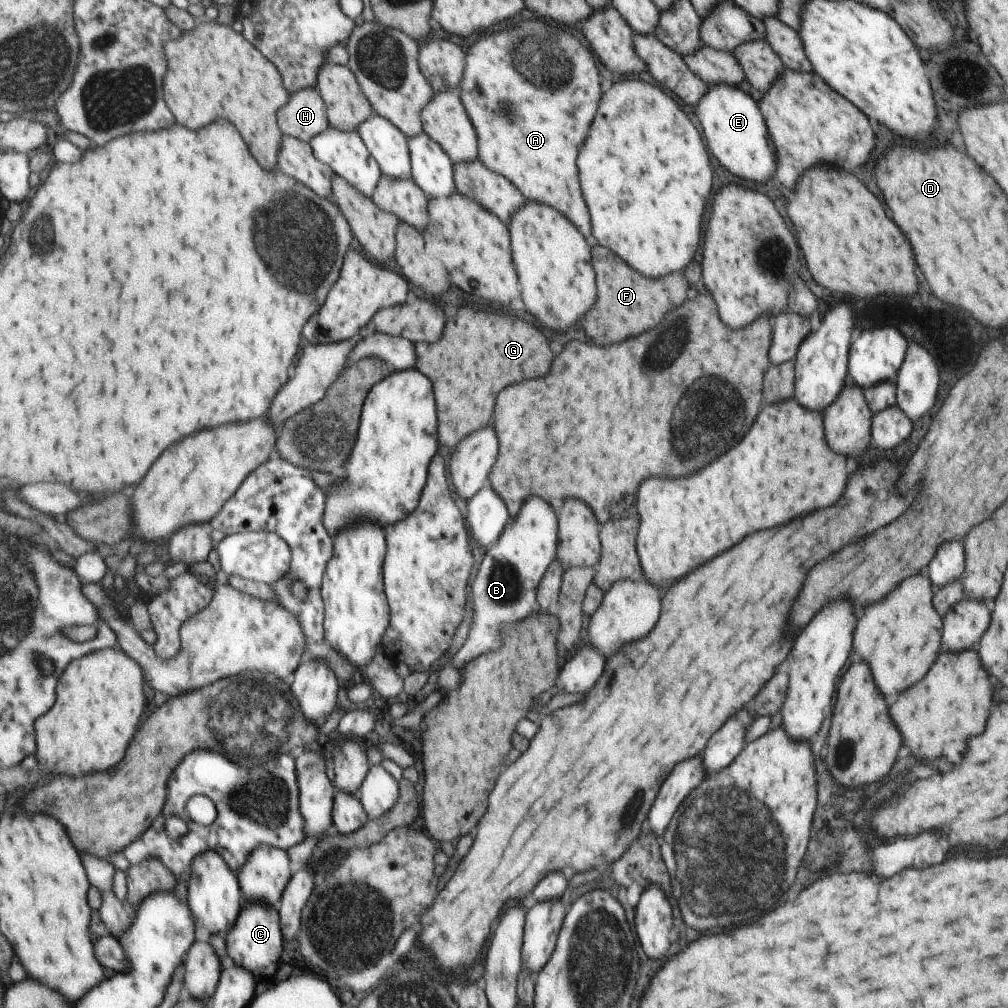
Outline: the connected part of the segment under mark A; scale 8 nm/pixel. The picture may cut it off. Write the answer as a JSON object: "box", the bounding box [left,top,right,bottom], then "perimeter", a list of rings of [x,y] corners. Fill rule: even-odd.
{"box":[458,15,599,239],"perimeter":[[[533,15],[529,19],[513,20],[511,26],[501,25],[501,30],[492,30],[493,32],[485,32],[480,35],[475,42],[470,44],[471,48],[466,54],[466,70],[462,75],[458,92],[463,92],[463,104],[467,104],[467,112],[471,112],[471,120],[475,120],[475,132],[479,132],[479,162],[485,165],[491,172],[503,175],[507,180],[511,181],[513,186],[523,194],[526,200],[533,200],[539,204],[547,204],[551,208],[555,208],[561,212],[563,216],[567,216],[567,220],[575,220],[574,224],[580,229],[583,236],[587,239],[591,238],[591,224],[589,224],[589,214],[587,208],[583,204],[581,192],[579,192],[579,182],[577,182],[577,168],[575,168],[575,158],[579,152],[579,146],[585,140],[587,128],[591,124],[591,118],[595,116],[597,104],[599,104],[599,84],[597,84],[597,68],[593,62],[593,56],[587,52],[587,48],[583,48],[577,40],[573,31],[565,26],[556,24],[550,19],[543,19]]]}

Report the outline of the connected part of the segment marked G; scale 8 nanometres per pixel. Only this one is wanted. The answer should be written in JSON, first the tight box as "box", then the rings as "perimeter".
{"box":[414,306,551,449],"perimeter":[[[467,306],[459,308],[455,316],[447,320],[447,332],[443,332],[435,344],[425,346],[417,342],[414,348],[417,356],[414,368],[435,380],[435,400],[439,400],[439,446],[451,449],[473,430],[489,426],[493,400],[501,388],[527,378],[545,376],[551,362],[547,340],[537,328],[517,318],[477,312]]]}

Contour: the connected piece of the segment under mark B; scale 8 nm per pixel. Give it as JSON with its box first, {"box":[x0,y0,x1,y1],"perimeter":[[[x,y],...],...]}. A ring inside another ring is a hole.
{"box":[451,498,557,670],"perimeter":[[[539,498],[527,500],[511,524],[501,531],[497,540],[481,553],[476,567],[475,580],[471,581],[471,622],[467,636],[451,663],[460,670],[478,656],[499,648],[502,643],[503,624],[517,623],[518,620],[532,617],[537,607],[538,583],[545,574],[549,562],[556,558],[557,522],[549,504]]]}

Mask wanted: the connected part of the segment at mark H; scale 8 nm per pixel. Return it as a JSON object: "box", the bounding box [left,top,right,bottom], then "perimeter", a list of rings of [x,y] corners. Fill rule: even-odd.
{"box":[278,87,330,142],"perimeter":[[[316,87],[290,94],[290,102],[278,112],[279,124],[286,135],[311,142],[330,127],[327,107]]]}

